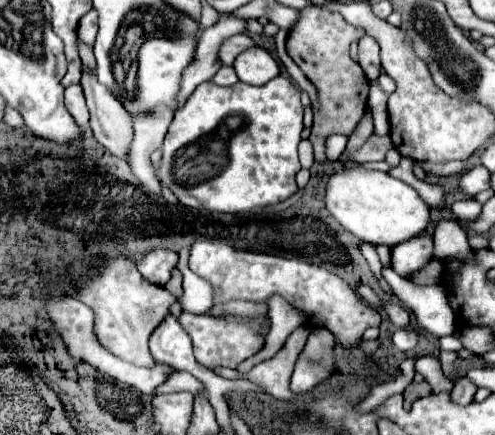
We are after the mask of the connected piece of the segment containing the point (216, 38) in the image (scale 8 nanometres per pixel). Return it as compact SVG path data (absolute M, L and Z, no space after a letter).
M222 16L222 20L218 20L218 24L206 28L200 34L194 62L190 62L190 66L182 72L182 86L178 92L178 108L186 102L186 98L194 92L194 88L198 84L210 80L220 70L222 62L218 60L218 48L222 44L222 38L234 36L238 32L244 32L244 20Z

